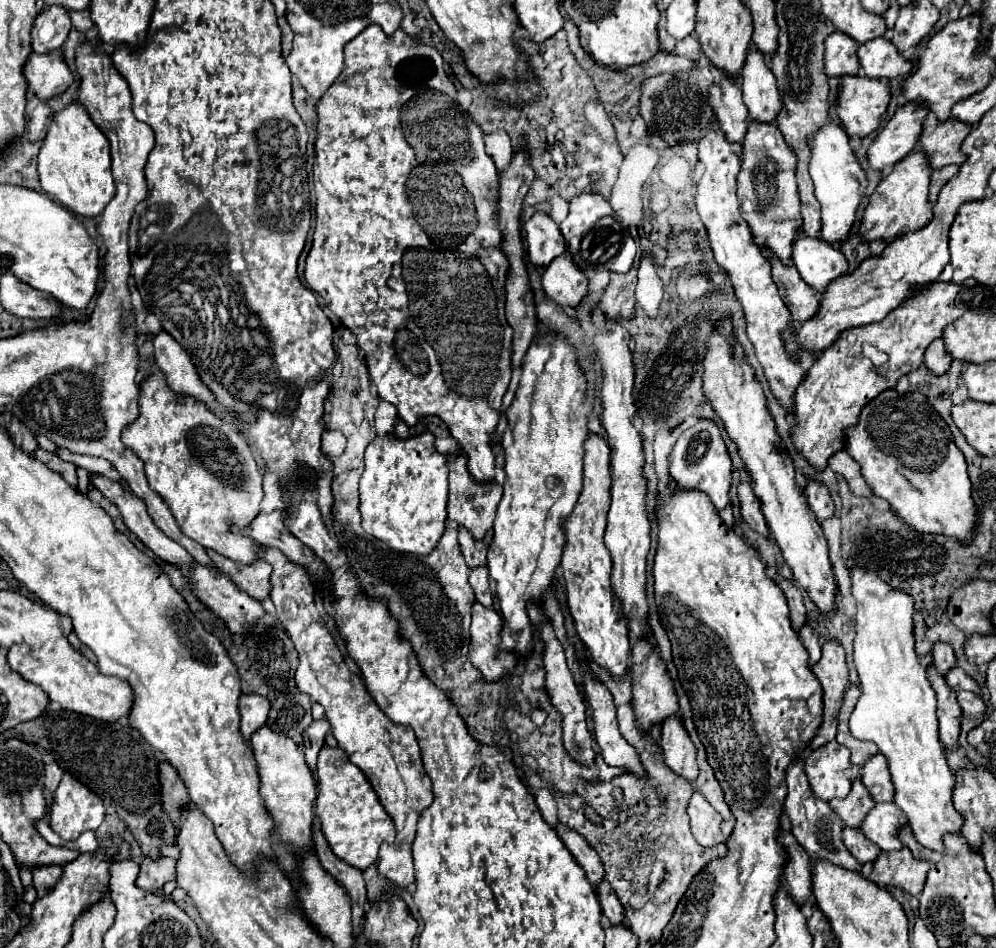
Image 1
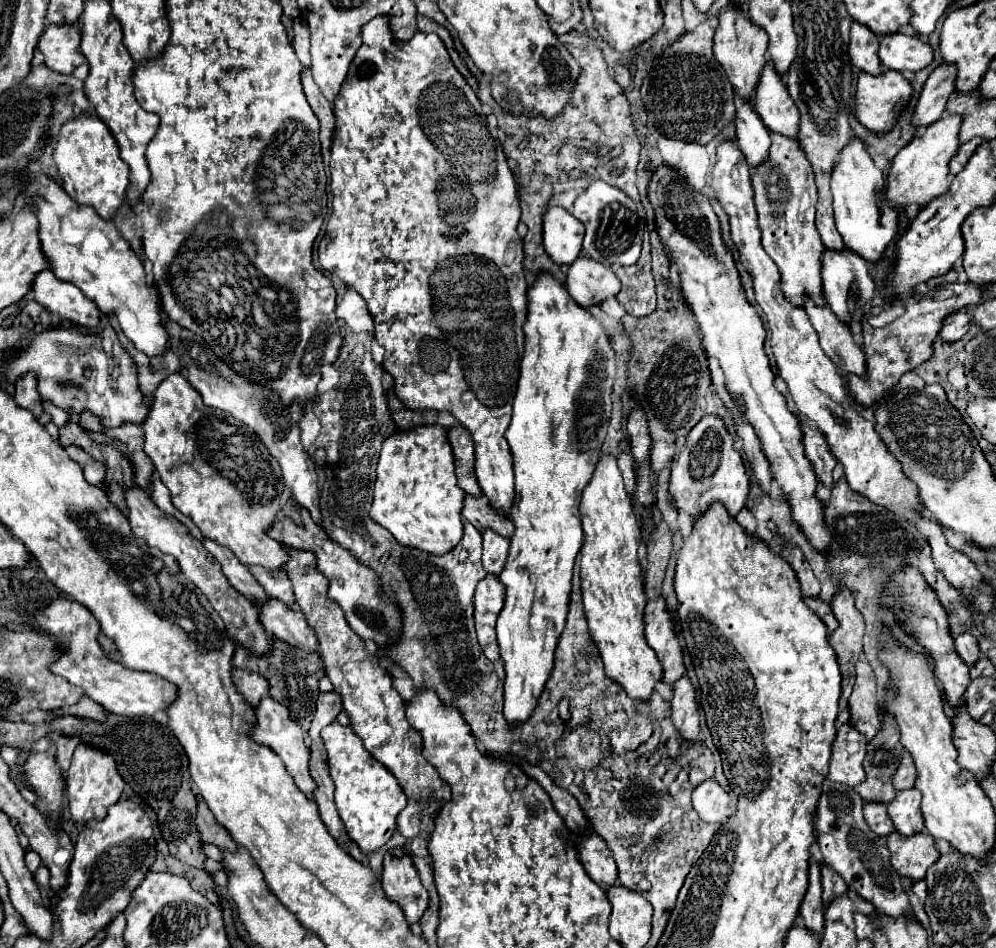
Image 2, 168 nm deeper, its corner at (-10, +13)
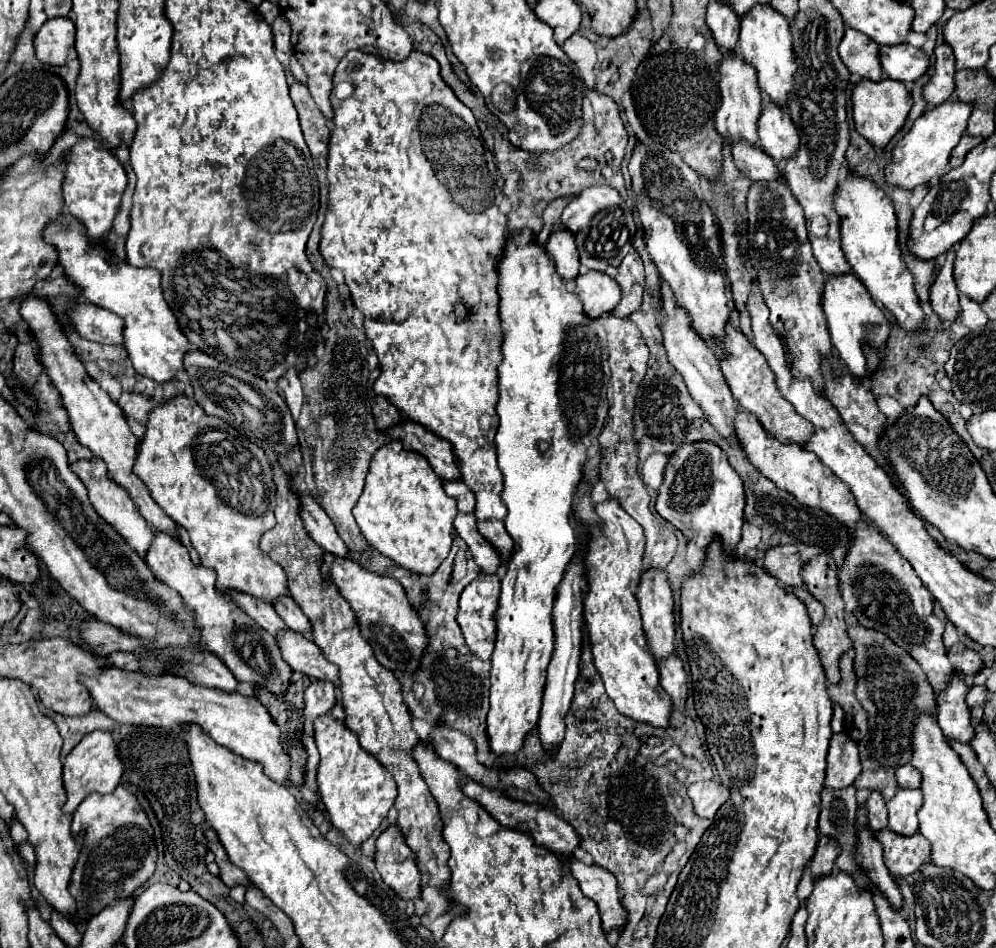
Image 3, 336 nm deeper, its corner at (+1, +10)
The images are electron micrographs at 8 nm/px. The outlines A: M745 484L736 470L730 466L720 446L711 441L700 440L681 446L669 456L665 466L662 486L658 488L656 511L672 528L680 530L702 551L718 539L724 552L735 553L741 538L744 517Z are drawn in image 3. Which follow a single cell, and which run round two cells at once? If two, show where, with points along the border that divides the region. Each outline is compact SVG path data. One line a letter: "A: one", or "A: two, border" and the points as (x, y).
A: one

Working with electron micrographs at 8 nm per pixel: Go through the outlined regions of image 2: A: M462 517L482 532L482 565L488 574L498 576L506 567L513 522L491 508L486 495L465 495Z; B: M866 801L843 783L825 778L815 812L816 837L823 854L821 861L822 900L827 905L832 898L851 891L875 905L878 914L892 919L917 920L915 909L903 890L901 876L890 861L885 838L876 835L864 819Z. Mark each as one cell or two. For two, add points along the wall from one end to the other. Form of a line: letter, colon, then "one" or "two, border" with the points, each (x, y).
A: two, border (481, 531), (489, 527), (509, 537)
B: two, border (823, 860), (840, 876), (849, 890)

